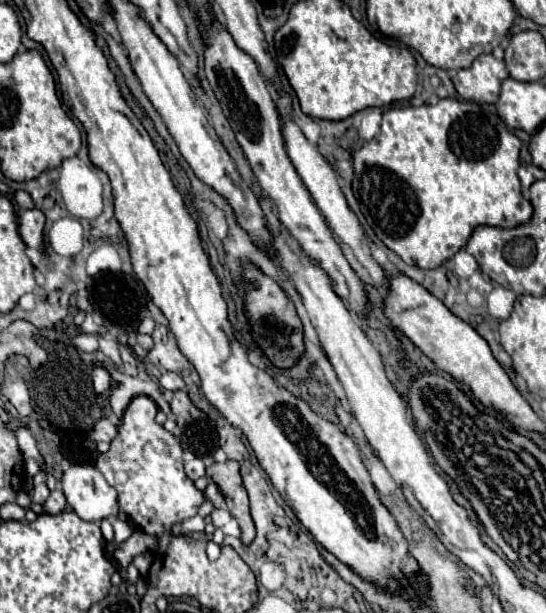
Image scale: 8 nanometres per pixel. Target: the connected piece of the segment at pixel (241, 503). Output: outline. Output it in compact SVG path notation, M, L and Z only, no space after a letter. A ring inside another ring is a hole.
M237 461L213 463L207 467L207 477L211 477L223 491L227 507L241 527L241 541L245 545L249 545L251 539L255 539L255 525L253 525L253 519L249 513L247 491L243 487L243 481L239 475L239 463Z

